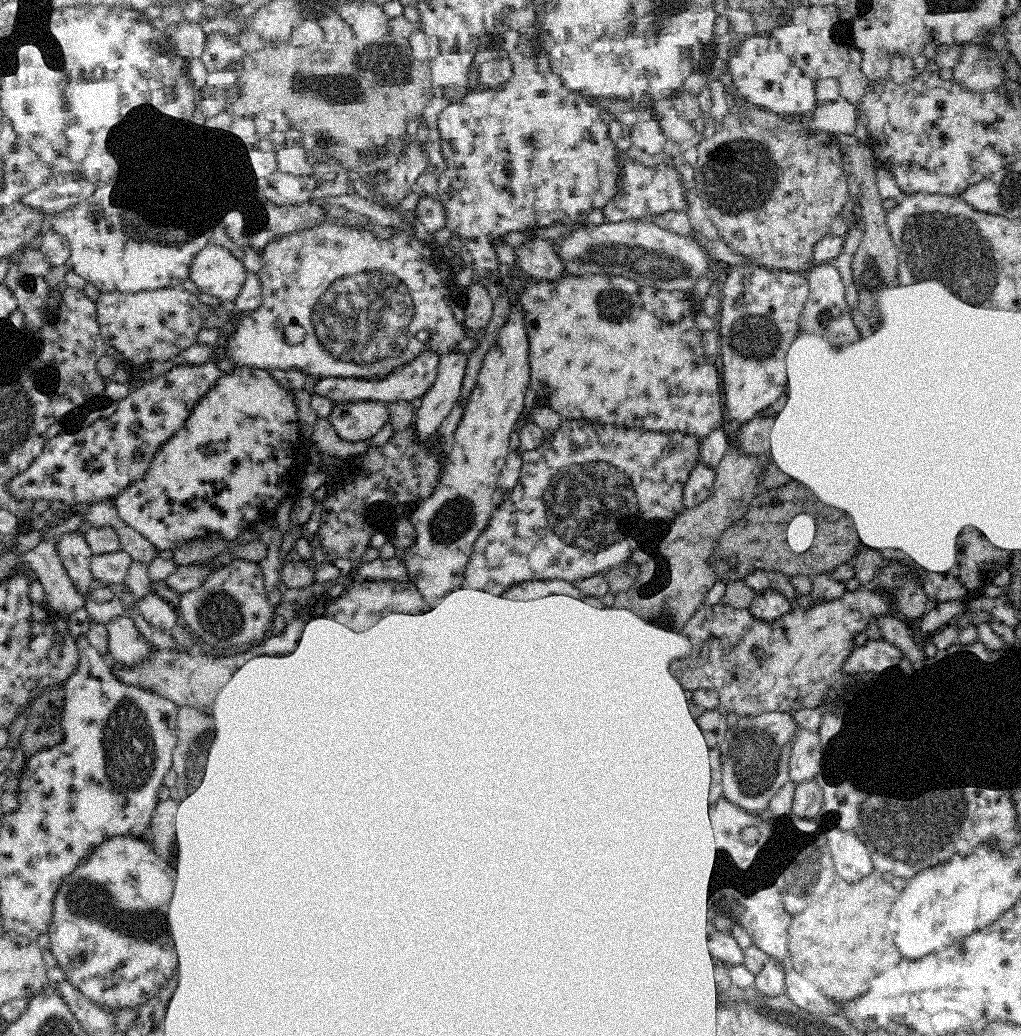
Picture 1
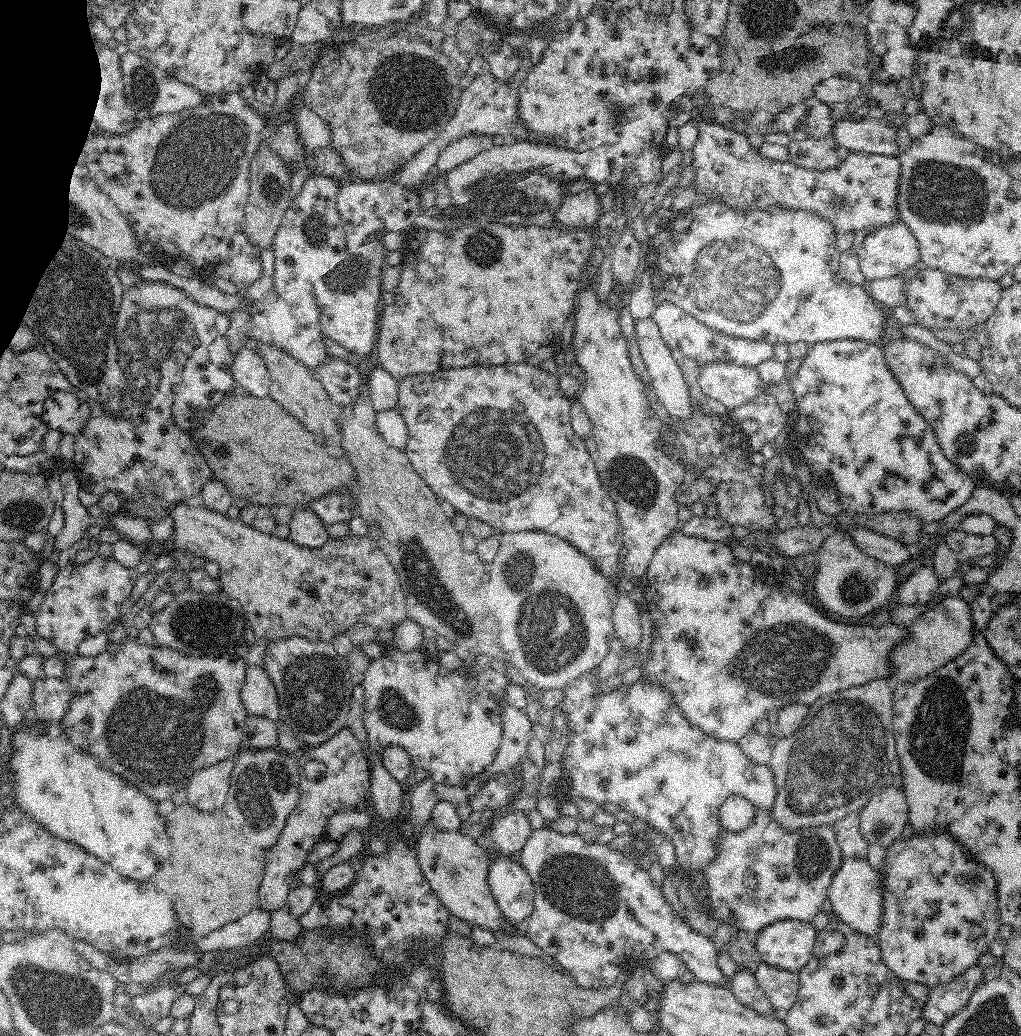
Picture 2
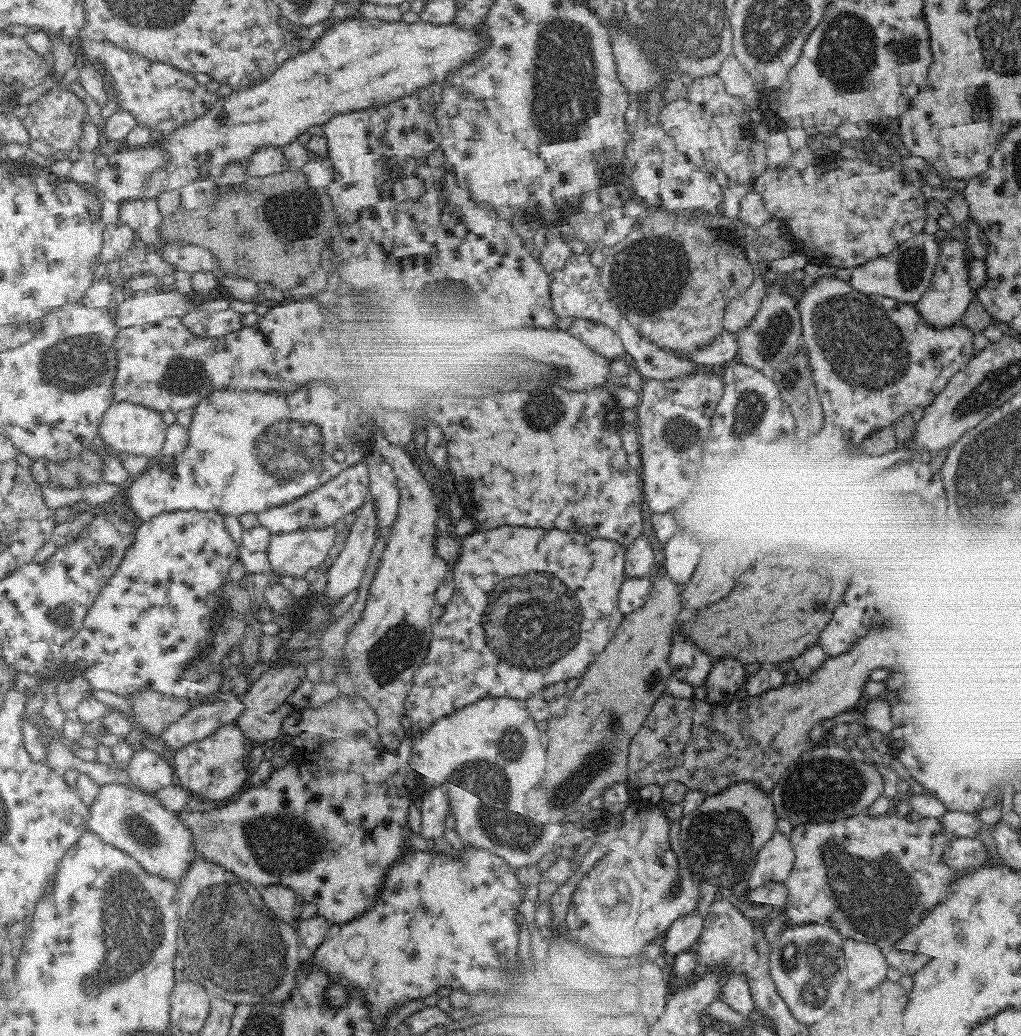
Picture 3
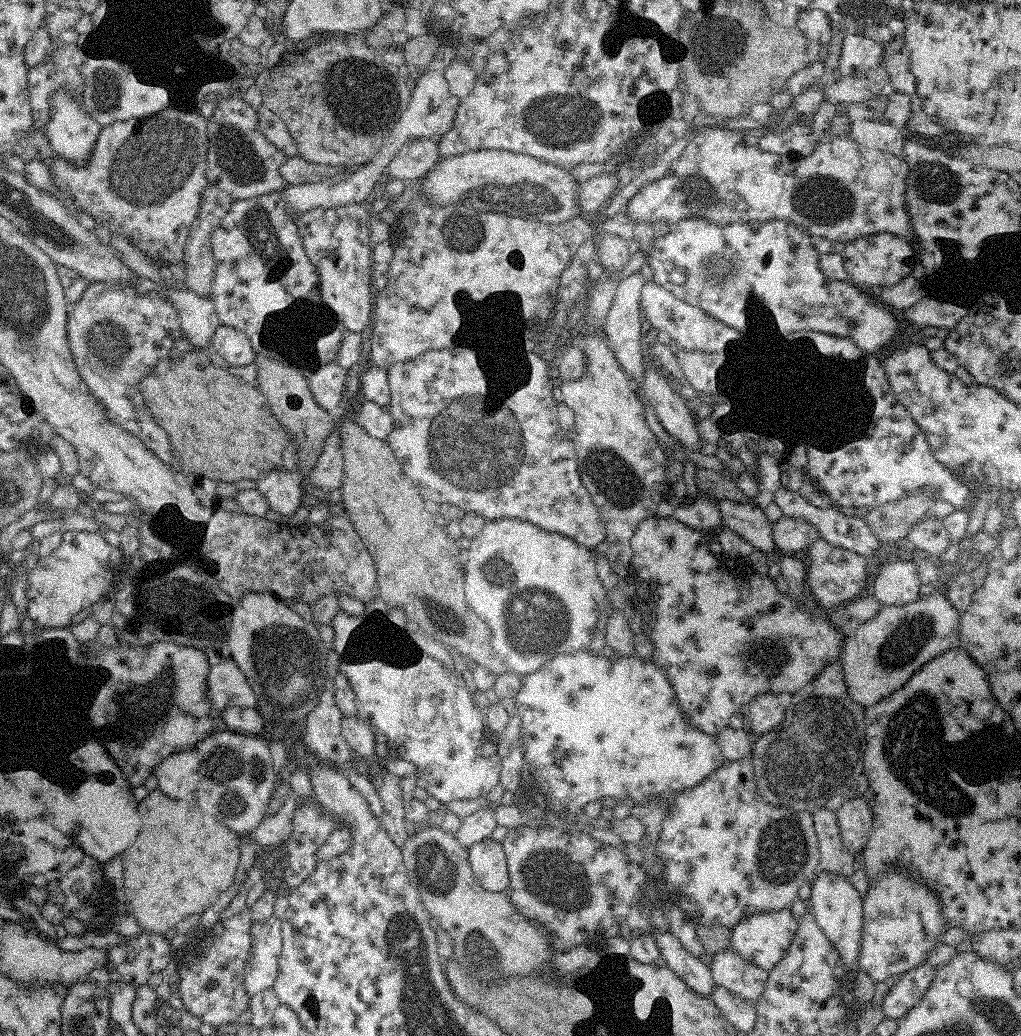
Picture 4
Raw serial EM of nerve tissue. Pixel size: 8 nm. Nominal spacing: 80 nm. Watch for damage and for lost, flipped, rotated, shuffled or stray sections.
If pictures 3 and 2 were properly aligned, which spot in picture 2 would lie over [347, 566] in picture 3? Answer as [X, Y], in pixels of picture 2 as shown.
[679, 398]

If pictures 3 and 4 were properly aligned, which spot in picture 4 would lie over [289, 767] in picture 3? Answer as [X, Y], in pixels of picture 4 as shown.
[756, 577]

